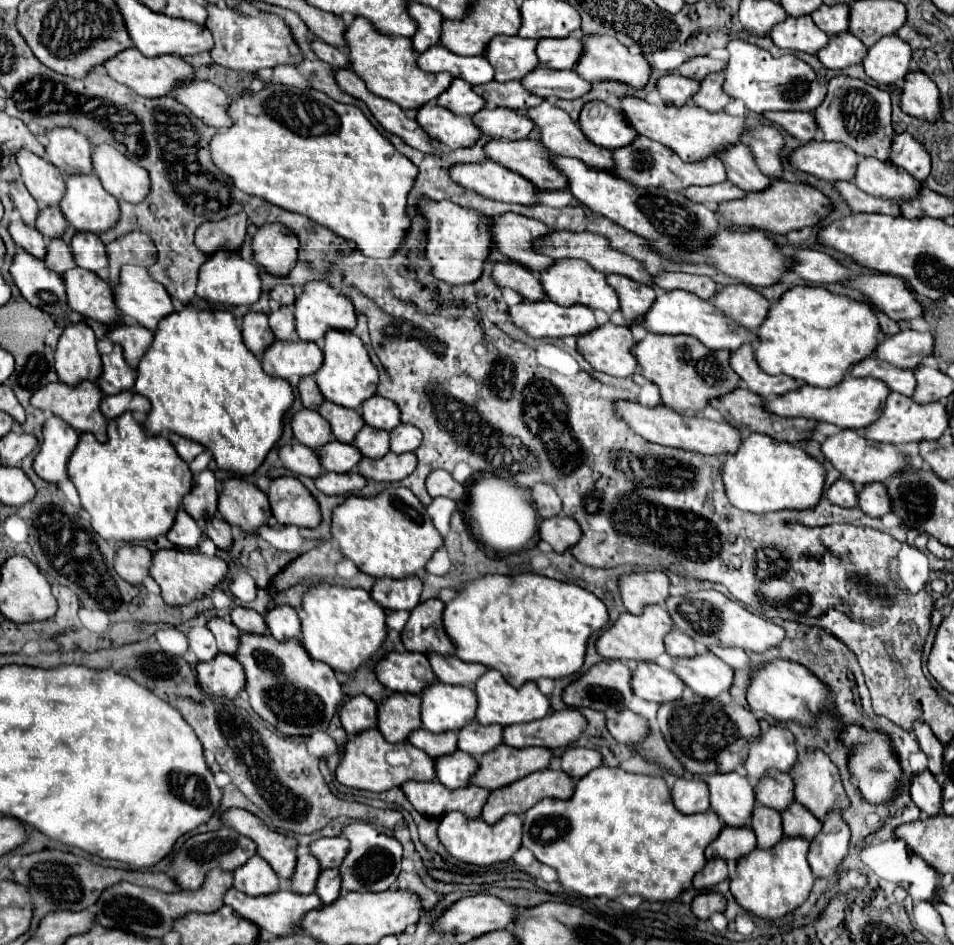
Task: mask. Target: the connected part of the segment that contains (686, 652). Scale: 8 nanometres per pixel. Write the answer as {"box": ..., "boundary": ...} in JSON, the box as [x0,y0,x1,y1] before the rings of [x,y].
{"box":[664,630,696,658],"boundary":[[[672,630],[666,634],[664,646],[666,646],[666,652],[674,658],[690,658],[696,652],[694,640],[688,638],[684,632],[678,632],[678,630]]]}

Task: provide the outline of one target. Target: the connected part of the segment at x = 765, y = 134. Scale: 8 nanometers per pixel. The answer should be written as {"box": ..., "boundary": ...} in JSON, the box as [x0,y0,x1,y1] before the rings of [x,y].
{"box":[744,126,784,180],"boundary":[[[752,126],[752,130],[748,130],[748,138],[744,138],[744,144],[756,154],[756,164],[760,166],[762,174],[766,174],[772,180],[784,180],[784,138],[774,126]]]}

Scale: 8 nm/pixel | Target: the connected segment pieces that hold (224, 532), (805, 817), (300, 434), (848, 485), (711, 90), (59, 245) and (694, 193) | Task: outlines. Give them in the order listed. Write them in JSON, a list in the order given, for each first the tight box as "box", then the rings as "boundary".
[{"box":[206,518,232,548],"boundary":[[[210,518],[206,520],[206,536],[218,546],[218,548],[228,548],[232,544],[232,534],[230,534],[230,524],[220,520],[220,518]]]},{"box":[782,802,820,840],"boundary":[[[792,802],[782,816],[782,828],[784,828],[784,834],[786,836],[796,836],[796,834],[802,834],[804,838],[812,840],[818,832],[820,832],[820,820],[810,812],[806,810],[802,804],[798,802]]]},{"box":[290,408,332,448],"boundary":[[[306,408],[298,410],[290,418],[290,426],[292,426],[294,438],[308,448],[316,448],[316,446],[322,446],[324,442],[332,440],[328,424],[320,418],[320,414],[316,410],[306,410]]]},{"box":[826,478,858,508],"boundary":[[[844,478],[836,480],[836,484],[830,486],[826,496],[832,504],[838,504],[844,508],[856,508],[858,506],[858,490],[852,486],[852,482],[848,482]]]},{"box":[692,72,732,112],"boundary":[[[722,72],[710,74],[700,84],[700,90],[696,92],[696,98],[692,98],[692,102],[700,108],[706,108],[708,112],[722,112],[726,108],[726,104],[732,102],[732,98],[722,90],[722,84],[724,84]]]},{"box":[44,238,76,274],"boundary":[[[52,238],[52,240],[48,242],[44,264],[46,264],[50,270],[58,272],[58,274],[64,274],[66,270],[70,270],[70,268],[76,266],[76,264],[72,262],[72,254],[70,254],[70,250],[68,250],[68,246],[64,244],[62,238]]]},{"box":[684,182,746,208],"boundary":[[[722,182],[714,186],[690,186],[688,190],[684,190],[684,194],[692,202],[704,202],[708,208],[716,208],[722,202],[730,202],[746,196],[746,192],[734,186],[732,182]]]}]

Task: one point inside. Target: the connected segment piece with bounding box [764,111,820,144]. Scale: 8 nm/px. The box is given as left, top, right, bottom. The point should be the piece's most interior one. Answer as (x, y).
(801, 125)

